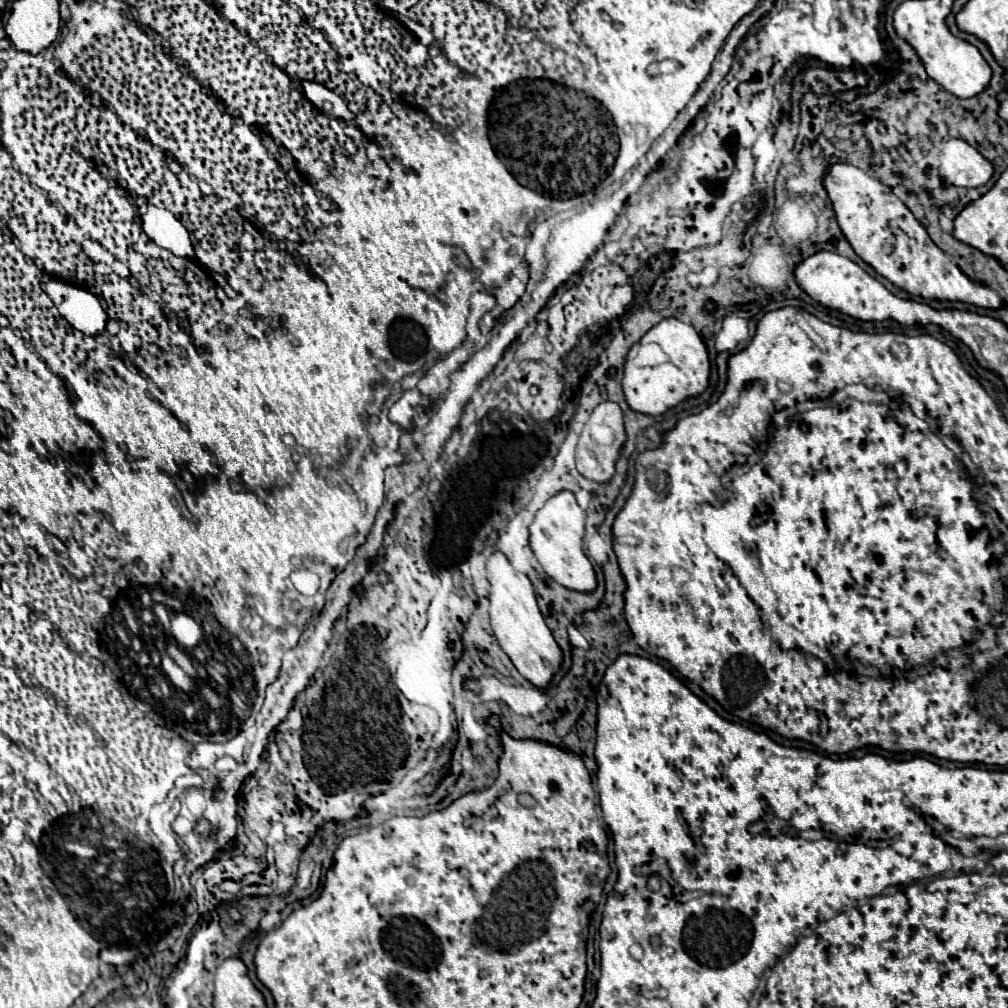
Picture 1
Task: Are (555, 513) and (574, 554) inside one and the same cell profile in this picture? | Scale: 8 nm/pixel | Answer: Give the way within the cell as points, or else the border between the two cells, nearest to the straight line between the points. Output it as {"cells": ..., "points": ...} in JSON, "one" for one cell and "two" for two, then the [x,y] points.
{"cells":"one","points":[[561,532]]}

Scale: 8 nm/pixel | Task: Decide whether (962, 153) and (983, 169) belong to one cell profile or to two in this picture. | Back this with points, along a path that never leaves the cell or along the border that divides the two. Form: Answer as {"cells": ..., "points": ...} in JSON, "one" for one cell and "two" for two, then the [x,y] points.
{"cells":"one","points":[[973,162]]}

